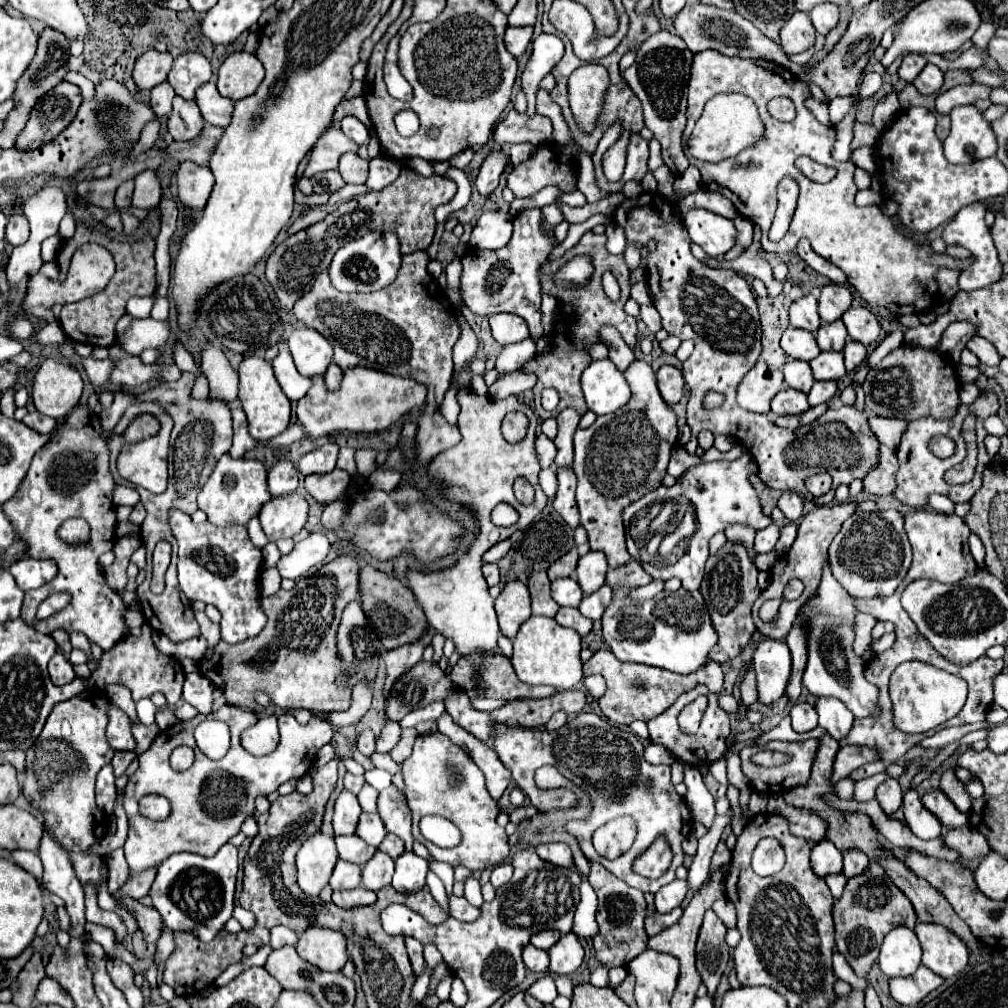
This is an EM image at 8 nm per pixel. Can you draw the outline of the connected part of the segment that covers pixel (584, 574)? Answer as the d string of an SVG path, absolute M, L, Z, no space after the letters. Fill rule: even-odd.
M589 551L579 559L579 565L575 569L577 583L583 589L583 593L595 593L605 583L607 573L607 561L601 551Z

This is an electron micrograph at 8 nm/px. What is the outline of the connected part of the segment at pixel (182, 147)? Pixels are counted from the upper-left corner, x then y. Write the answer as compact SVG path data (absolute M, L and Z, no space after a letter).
M205 125L203 131L199 133L199 137L191 139L191 141L183 141L183 143L175 141L165 151L169 157L173 157L177 161L193 161L197 165L207 165L221 135L223 135L223 127Z

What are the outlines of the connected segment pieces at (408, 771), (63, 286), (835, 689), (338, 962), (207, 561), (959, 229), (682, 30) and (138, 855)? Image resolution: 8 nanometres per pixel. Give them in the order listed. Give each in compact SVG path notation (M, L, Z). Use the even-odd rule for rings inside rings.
M439 731L431 735L419 735L413 753L403 761L401 767L405 777L407 803L413 813L413 837L423 843L437 861L449 863L451 867L463 865L471 871L477 871L483 867L495 867L509 857L509 839L505 829L497 825L499 807L485 789L481 769L455 743L451 743L449 737ZM423 815L441 815L455 823L461 831L461 843L453 849L441 849L427 841L417 827Z
M85 243L73 253L65 281L59 279L59 265L55 261L45 263L41 267L41 271L35 277L29 279L27 293L23 297L23 303L21 303L19 311L25 313L25 315L43 317L47 321L53 321L53 315L49 311L53 305L57 305L57 303L59 305L69 305L69 303L75 303L75 301L81 301L85 297L91 297L91 295L99 293L109 283L113 273L115 273L115 261L113 261L111 253L107 249L103 249L103 245L99 245L99 243ZM103 259L107 263L101 263Z
M829 565L823 571L823 581L819 591L807 605L800 608L807 629L807 667L803 673L803 685L815 697L837 697L855 717L875 715L877 709L877 687L867 683L863 677L865 661L853 653L855 639L855 597L851 597L831 575Z
M309 927L305 933L299 935L297 953L309 961L311 965L325 969L325 971L341 971L343 965L349 961L345 937L339 931Z
M171 509L169 513L169 527L173 537L179 545L179 587L191 601L203 601L211 603L221 611L221 639L225 643L239 643L249 637L255 637L267 623L267 615L261 609L261 571L263 571L263 553L255 545L251 545L251 539L247 535L245 525L229 525L229 527L217 527L209 521L205 523L193 523L189 515L185 515L179 509Z
M983 203L967 205L967 207L963 207L963 209L947 223L947 227L945 227L945 231L943 231L945 243L963 245L963 247L967 247L971 255L975 257L975 261L971 263L971 267L969 267L967 271L963 271L961 277L959 277L959 289L963 289L963 291L983 289L983 287L999 281L1001 275L1003 275L1003 265L1001 265L1001 261L997 259L997 249L995 249L995 245L993 245L990 229L985 225L983 217L985 217L985 205L983 205Z
M701 1L687 3L685 9L675 15L673 25L675 25L675 33L687 43L687 47L693 53L699 53L699 51L705 51L705 49L715 49L715 51L719 51L723 55L739 55L739 57L749 57L749 59L773 61L777 65L787 67L795 75L803 73L803 67L791 63L787 59L787 55L783 53L779 43L773 43L771 39L767 39L751 21L743 19L735 11L725 11L725 9L719 9L715 5L705 5Z
M223 705L217 715L197 715L191 721L179 721L177 725L171 725L169 729L159 733L153 745L139 757L139 769L129 777L125 787L125 811L129 817L129 837L123 849L125 849L125 859L131 873L153 869L163 859L179 851L213 857L221 845L225 845L233 835L239 833L243 819L253 815L255 797L269 795L287 779L305 775L315 763L317 751L325 743L329 743L333 735L329 723L323 719L311 717L309 725L301 727L293 715L281 715L279 717L279 735L281 735L279 747L265 757L253 757L241 745L241 733L249 727L247 719L249 719L249 725L257 723L255 713L241 707ZM205 719L219 719L229 725L231 749L227 751L227 757L223 757L223 761L213 763L207 755L199 751L199 747L193 747L195 763L191 765L191 769L173 771L169 767L171 751L179 745L195 745L195 739L193 739L195 725ZM149 793L163 795L171 801L171 815L165 821L151 821L147 817L141 817L139 801L143 799L143 795L149 795Z

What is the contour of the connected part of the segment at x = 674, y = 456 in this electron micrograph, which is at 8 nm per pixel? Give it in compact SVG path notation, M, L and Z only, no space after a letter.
M675 447L673 453L671 453L667 473L673 475L673 477L681 477L681 473L685 473L689 467L697 465L697 461L701 461L697 455L689 455L689 453L685 453L683 447Z

